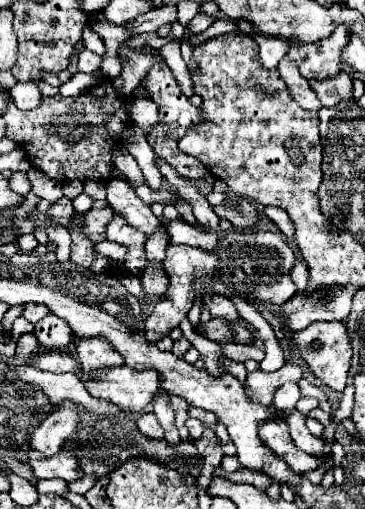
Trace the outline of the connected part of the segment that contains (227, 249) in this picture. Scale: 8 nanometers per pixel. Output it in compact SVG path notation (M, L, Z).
M228 232L222 236L220 244L214 252L206 252L202 248L192 246L170 246L164 260L164 270L170 278L168 294L170 298L160 300L150 316L146 318L144 336L148 342L156 344L162 336L166 336L172 328L176 328L188 310L194 304L194 286L192 282L202 278L206 292L230 294L236 292L240 296L254 294L258 304L264 306L282 306L296 294L296 286L290 280L290 270L294 266L294 250L272 232Z

